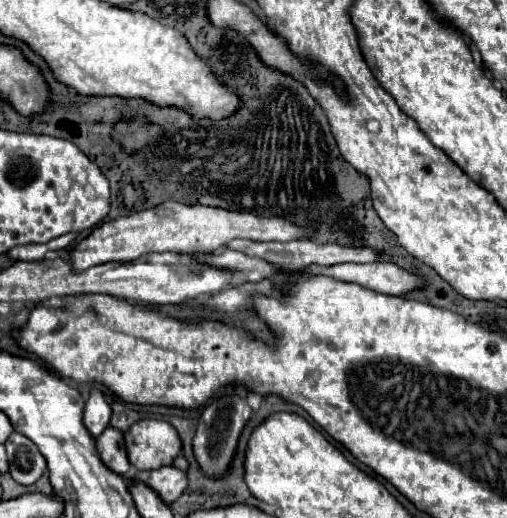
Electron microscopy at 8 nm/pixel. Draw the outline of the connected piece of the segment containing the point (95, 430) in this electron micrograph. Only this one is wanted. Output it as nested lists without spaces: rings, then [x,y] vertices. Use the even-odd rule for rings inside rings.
[[[93,389],[87,403],[85,403],[85,413],[83,413],[83,423],[89,431],[91,437],[99,437],[101,431],[109,425],[111,419],[111,407],[101,395],[101,391]]]

